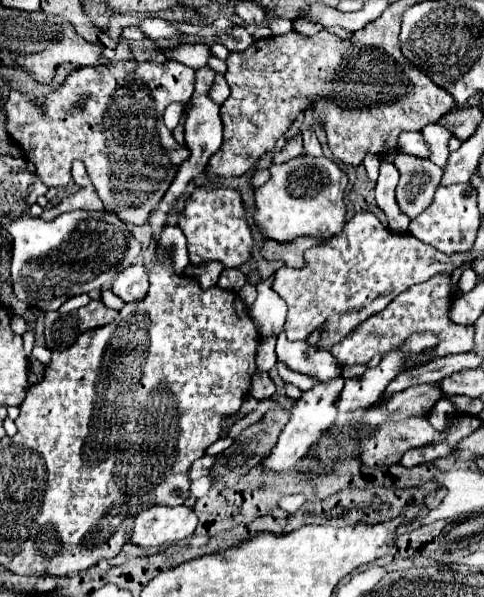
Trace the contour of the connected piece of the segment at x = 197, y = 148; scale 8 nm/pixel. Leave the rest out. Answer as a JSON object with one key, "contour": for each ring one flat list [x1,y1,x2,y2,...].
{"contour":[[203,67,203,69,197,71,195,77,197,77,197,83,195,83,195,93,193,93,193,97,191,97,193,109,187,111,187,119,185,119,185,145,187,145,187,149,191,151,191,157,181,165,175,181,171,183,169,191,167,191,165,197,161,199,157,211,155,211,155,213,151,215,151,219,149,219,149,223,151,223,151,227,153,227,153,237,155,237,155,239,159,239,159,233,161,233,163,223,165,223,165,215,167,215,167,211,173,207,173,201,185,191,187,183,189,183,193,177,197,177,197,175,207,167,209,157,211,157,211,155,221,147,221,143,223,143,223,121,221,121,219,105,215,105,215,103,207,97,207,91,209,91,209,87,211,87,211,83,213,83,215,71,211,71,209,67]]}

